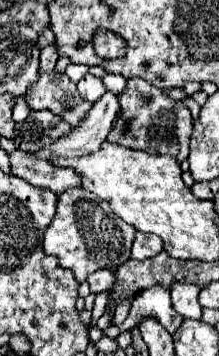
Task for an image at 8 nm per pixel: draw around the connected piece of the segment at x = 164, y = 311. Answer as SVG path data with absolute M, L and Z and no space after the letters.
M152 286L152 288L146 288L142 290L132 308L130 308L129 314L122 325L118 326L109 326L105 331L105 335L110 338L115 338L120 332L124 330L131 330L136 326L136 322L140 318L146 316L154 316L162 322L162 326L174 334L176 328L182 324L182 316L174 310L172 302L170 302L170 290L166 286Z

